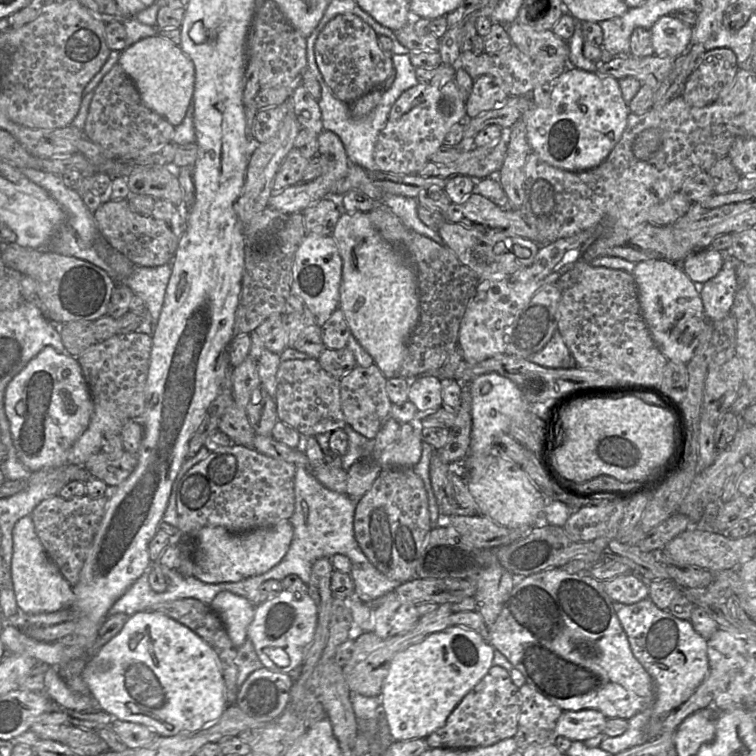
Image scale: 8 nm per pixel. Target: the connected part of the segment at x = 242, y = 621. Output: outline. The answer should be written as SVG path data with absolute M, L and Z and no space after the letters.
M221 591L214 597L210 607L221 618L234 646L236 648L241 646L247 639L255 604L243 596Z

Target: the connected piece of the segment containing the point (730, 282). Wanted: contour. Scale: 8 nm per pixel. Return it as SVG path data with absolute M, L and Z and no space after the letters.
M725 254L719 273L705 282L700 289L704 313L708 321L716 322L731 314L737 289L736 261L730 254Z

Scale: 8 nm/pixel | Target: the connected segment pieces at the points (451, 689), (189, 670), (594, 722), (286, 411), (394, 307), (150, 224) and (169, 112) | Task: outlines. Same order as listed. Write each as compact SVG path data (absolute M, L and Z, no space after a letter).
M449 626L396 653L379 695L394 742L425 739L444 726L454 708L493 666L494 652L479 633Z
M154 610L128 616L120 632L87 656L81 677L99 709L122 721L144 725L159 736L197 731L217 721L228 706L218 656L187 626Z
M593 709L562 711L553 736L584 743L603 732L607 719L601 712Z
M315 358L281 361L276 373L277 415L302 436L333 432L346 425L340 402L340 379L326 372Z
M341 212L331 235L342 258L339 307L350 332L371 355L384 376L387 379L395 377L399 375L407 341L419 321L419 296L414 267L406 263L396 247L381 236L367 212Z
M105 199L94 212L101 237L136 266L156 267L171 263L178 246L178 238L152 216L142 216L131 210L127 199Z
M159 35L150 36L125 48L118 64L132 79L148 109L165 118L173 127L182 123L194 93L195 68L179 45Z

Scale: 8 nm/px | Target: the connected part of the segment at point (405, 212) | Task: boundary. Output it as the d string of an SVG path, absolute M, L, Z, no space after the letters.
M385 194L381 201L392 210L408 229L426 236L440 245L445 245L445 241L439 233L419 219L417 214L418 201L416 198Z

